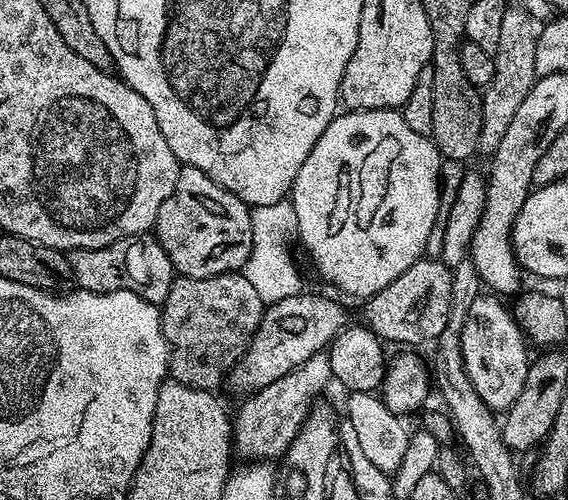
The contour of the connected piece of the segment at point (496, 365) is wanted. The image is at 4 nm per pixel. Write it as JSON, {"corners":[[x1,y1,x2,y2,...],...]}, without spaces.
{"corners":[[480,296,470,305,469,314,465,318,464,330,460,334,460,348,463,353,464,370,468,374,469,380,472,381,477,395,491,411,505,412,513,404,513,400,517,400,517,396,521,396,521,388,525,388,525,376,529,365,529,357,527,358,529,346,512,311,508,307,506,310,499,303,502,301,498,297,487,297,491,298]]}

